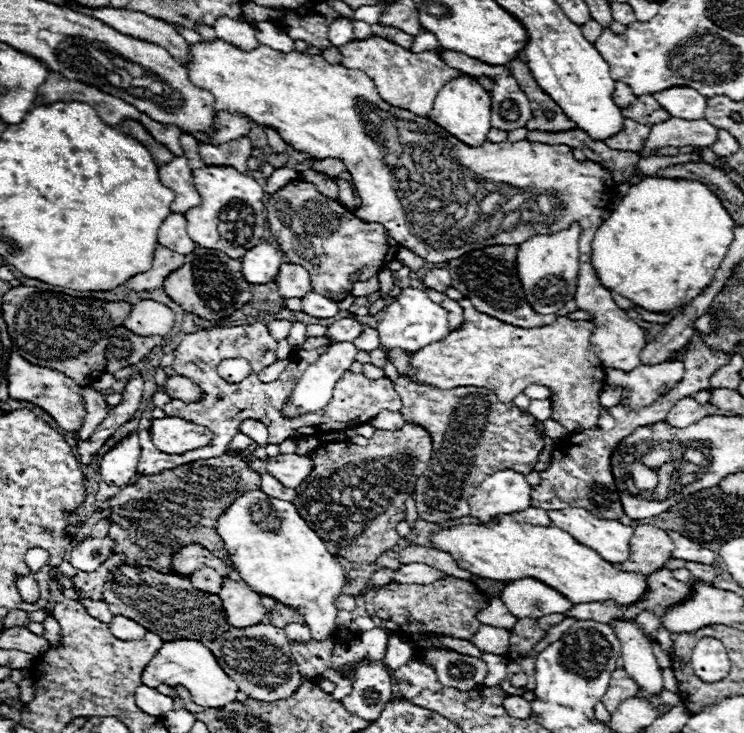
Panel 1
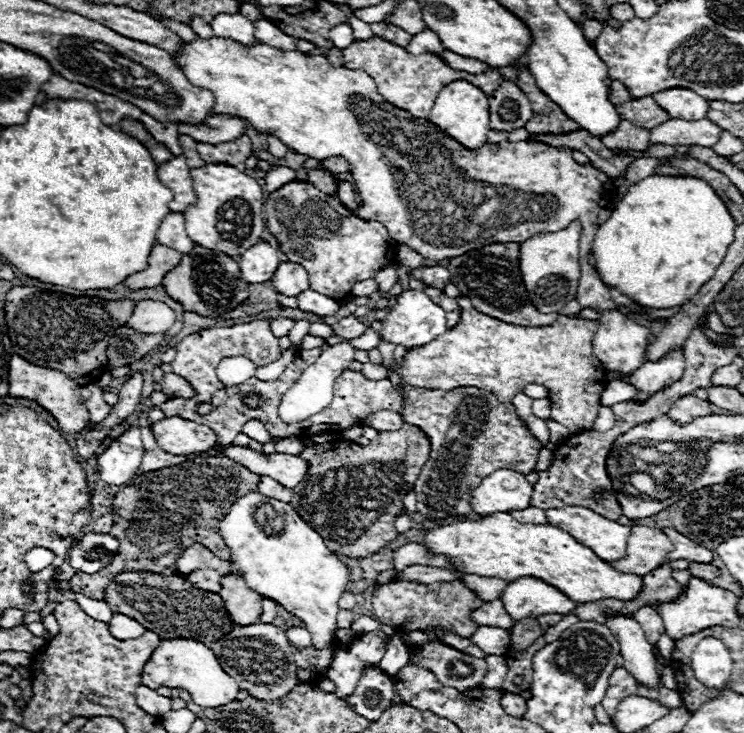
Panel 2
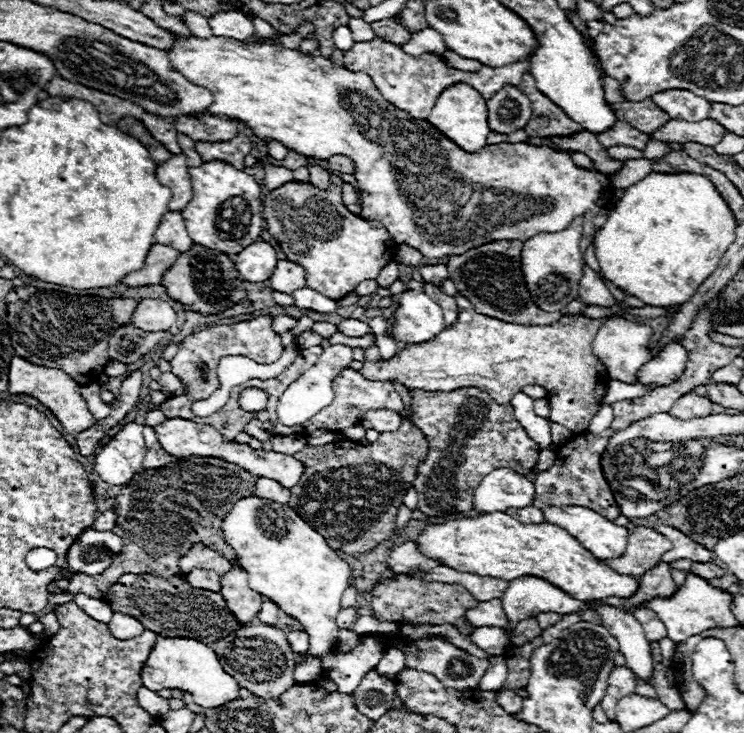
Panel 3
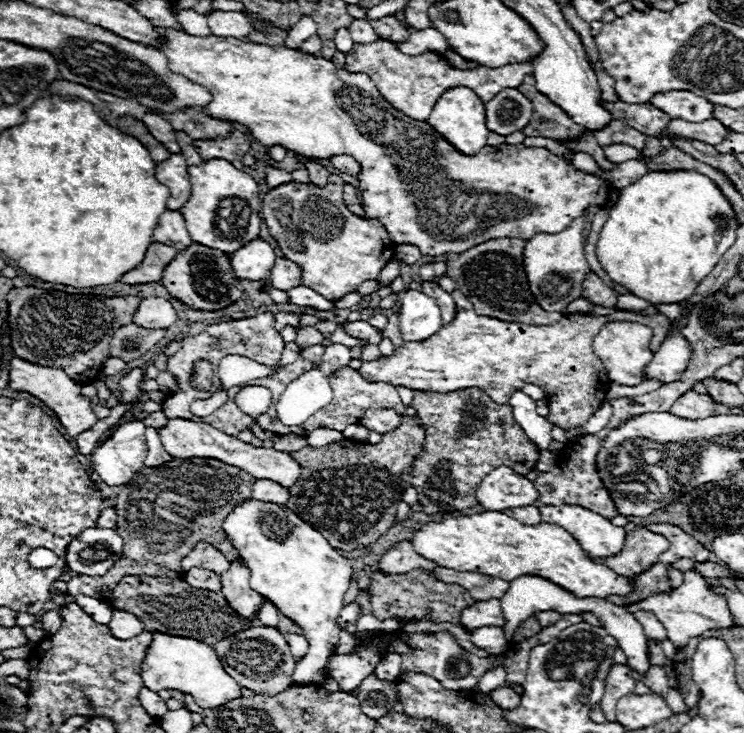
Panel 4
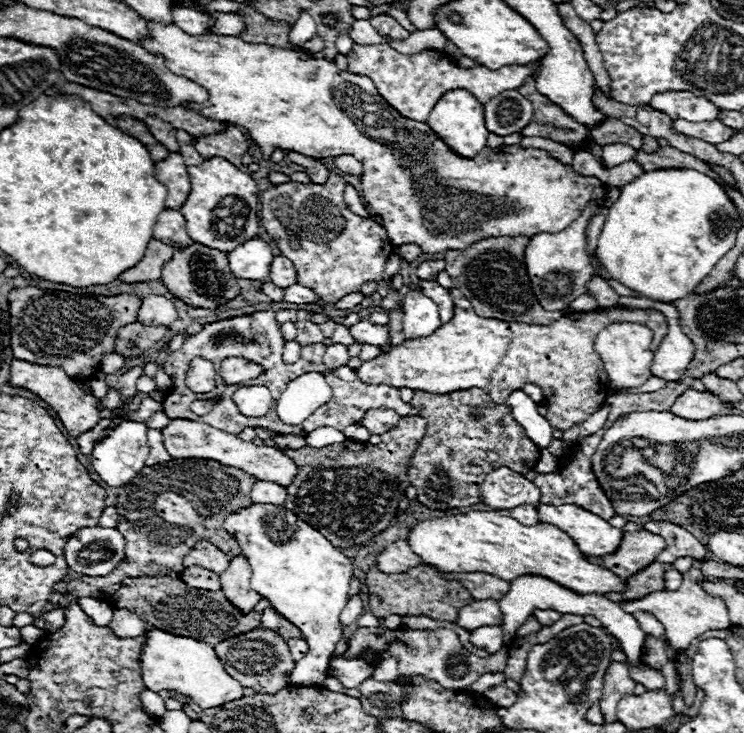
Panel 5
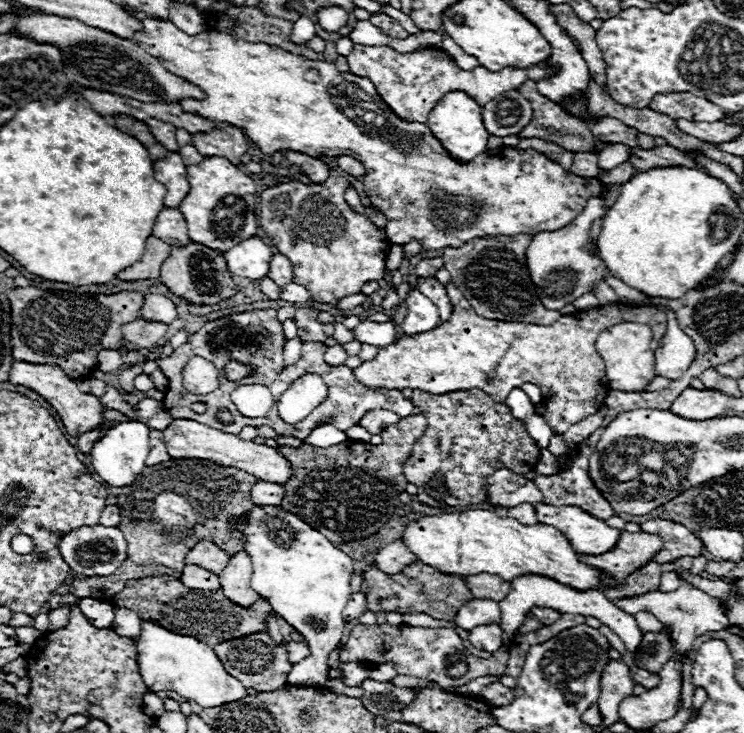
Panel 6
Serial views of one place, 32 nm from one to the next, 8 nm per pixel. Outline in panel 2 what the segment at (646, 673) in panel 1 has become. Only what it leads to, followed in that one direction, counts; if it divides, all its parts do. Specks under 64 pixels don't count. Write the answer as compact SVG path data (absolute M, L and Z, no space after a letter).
M610 616L606 626L620 642L620 654L624 658L624 668L634 674L634 678L648 688L660 688L660 676L656 670L656 656L652 644L646 640L640 624L628 616Z

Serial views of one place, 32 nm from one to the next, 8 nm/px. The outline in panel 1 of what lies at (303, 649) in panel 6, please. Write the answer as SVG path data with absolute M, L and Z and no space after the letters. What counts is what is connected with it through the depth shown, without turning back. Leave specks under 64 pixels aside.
M286 624L284 630L288 632L290 640L308 640L310 638L310 630L306 624Z

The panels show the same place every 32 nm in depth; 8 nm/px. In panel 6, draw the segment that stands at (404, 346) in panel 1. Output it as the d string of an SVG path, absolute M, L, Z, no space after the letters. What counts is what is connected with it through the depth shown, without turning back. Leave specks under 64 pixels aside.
M410 290L404 302L406 302L406 308L408 308L408 314L402 322L406 336L422 334L422 332L434 330L434 326L442 324L436 304L430 298L426 298L422 292Z

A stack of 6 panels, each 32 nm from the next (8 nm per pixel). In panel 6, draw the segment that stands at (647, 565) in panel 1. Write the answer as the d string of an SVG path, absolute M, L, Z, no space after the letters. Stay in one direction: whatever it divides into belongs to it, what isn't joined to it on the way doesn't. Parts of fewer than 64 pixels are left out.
M624 532L614 550L600 554L600 556L586 556L580 554L580 560L592 564L600 570L610 572L614 578L624 580L634 570L642 568L646 562L654 560L654 554L662 550L662 538L646 532Z

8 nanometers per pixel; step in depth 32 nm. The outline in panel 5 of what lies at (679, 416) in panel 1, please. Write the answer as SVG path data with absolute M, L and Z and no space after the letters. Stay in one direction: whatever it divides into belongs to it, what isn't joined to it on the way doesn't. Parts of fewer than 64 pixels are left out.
M686 390L670 408L672 414L678 414L686 420L704 420L712 418L720 412L724 402L720 402L714 394L710 392L696 392L696 390Z

